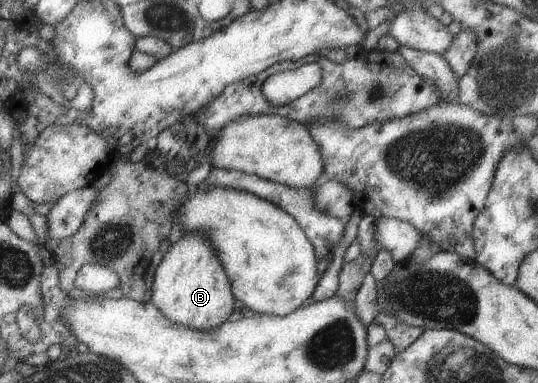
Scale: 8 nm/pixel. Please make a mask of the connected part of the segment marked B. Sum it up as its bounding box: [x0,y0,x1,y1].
[150,233,235,330]

